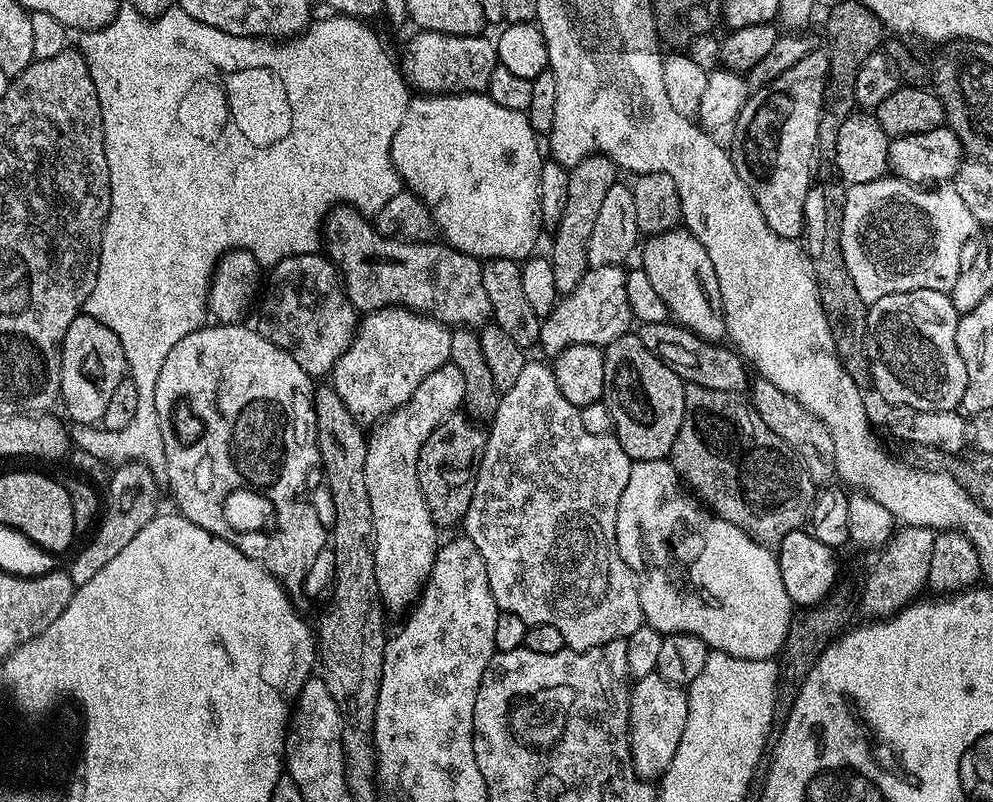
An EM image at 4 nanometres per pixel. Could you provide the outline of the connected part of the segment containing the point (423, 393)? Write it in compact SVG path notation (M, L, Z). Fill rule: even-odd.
M451 362L442 365L438 370L434 370L434 374L430 374L422 381L422 386L418 386L418 390L414 390L414 394L410 398L410 402L406 402L398 410L390 413L385 420L380 421L371 429L368 436L368 449L366 450L366 494L370 494L370 510L372 511L372 538L374 547L374 562L376 563L376 581L378 582L378 590L380 591L380 599L384 602L384 607L389 613L400 612L411 609L417 603L418 597L428 579L430 570L436 561L436 549L438 547L438 529L432 520L430 510L426 506L426 502L422 498L422 486L418 486L418 454L422 450L422 446L426 442L426 438L430 438L430 434L434 434L436 427L449 416L450 413L464 408L464 399L466 398L466 381L462 378L462 370L458 370L458 366L454 366Z

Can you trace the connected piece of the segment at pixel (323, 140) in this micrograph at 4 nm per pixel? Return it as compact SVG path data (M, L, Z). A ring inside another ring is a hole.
M122 6L116 11L116 16L110 23L101 28L95 28L92 32L83 33L79 38L78 50L84 55L86 66L90 70L90 78L94 82L94 90L98 94L98 102L102 110L102 130L104 131L104 153L106 154L106 162L110 170L110 190L112 197L110 198L110 210L108 217L104 223L104 233L102 234L102 246L100 247L100 265L98 266L98 278L94 282L94 290L90 290L90 298L86 298L86 302L82 305L83 311L100 323L101 329L110 331L116 335L116 340L120 343L120 348L124 351L124 360L128 363L127 375L134 382L134 386L138 386L138 411L134 414L133 420L123 428L123 430L114 430L113 432L104 431L100 426L89 426L87 424L76 424L71 429L70 440L73 445L76 444L88 456L93 456L96 460L105 460L111 466L119 466L121 464L129 464L130 462L138 462L144 464L152 472L157 484L164 486L168 483L168 471L166 470L166 446L162 446L162 426L158 426L158 410L154 407L154 390L158 387L158 370L162 370L162 362L166 362L166 354L170 354L170 350L174 350L174 346L178 346L178 342L182 342L182 338L186 338L186 334L194 334L194 330L205 327L206 319L209 315L208 311L208 288L212 285L212 276L216 273L216 264L228 252L248 252L260 264L261 269L271 270L278 262L282 262L282 258L290 258L291 256L301 256L302 254L310 254L311 252L319 253L322 248L322 229L324 222L328 218L328 213L333 208L340 207L341 204L348 204L351 208L357 208L365 216L372 218L378 210L382 210L382 206L386 206L386 202L390 202L390 198L394 198L394 194L398 194L402 190L402 181L400 175L396 172L396 167L392 164L392 143L394 142L394 134L398 134L398 126L402 126L402 118L406 118L406 110L408 109L408 102L410 99L410 88L406 83L401 69L394 61L388 57L388 52L384 49L383 44L379 38L366 28L359 19L352 16L341 16L339 14L328 14L325 20L317 19L315 22L309 23L308 27L298 36L285 39L283 42L273 42L268 38L261 38L258 36L235 36L234 34L226 34L222 30L218 30L214 26L206 26L202 22L198 22L194 18L190 18L190 14L186 14L186 10L182 10L178 6L166 10L161 16L149 18L144 16L137 8L131 6Z

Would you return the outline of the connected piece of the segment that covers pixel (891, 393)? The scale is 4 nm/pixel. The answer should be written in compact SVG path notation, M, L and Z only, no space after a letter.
M910 290L902 294L886 294L886 298L878 298L871 301L868 310L868 334L866 343L868 345L868 361L872 371L872 388L882 399L885 405L891 406L901 404L902 406L914 406L914 410L956 410L960 408L962 398L966 394L966 362L962 362L962 354L958 354L958 342L956 331L961 313L954 310L954 302L951 295L938 290Z

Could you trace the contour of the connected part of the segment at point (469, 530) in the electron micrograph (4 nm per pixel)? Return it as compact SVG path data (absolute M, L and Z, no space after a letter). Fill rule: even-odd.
M529 359L522 366L521 376L515 380L514 386L510 386L501 395L498 410L490 421L490 427L487 429L488 441L484 447L484 457L480 463L480 469L476 475L474 482L474 498L470 498L470 510L466 510L462 521L463 535L469 536L474 542L474 546L478 546L478 554L482 554L482 562L486 562L486 578L490 578L490 594L494 594L494 602L502 612L510 614L518 614L518 618L522 618L528 624L545 624L546 626L554 626L564 639L565 645L574 651L590 651L592 647L600 647L603 644L614 642L615 639L627 640L630 634L634 634L634 630L645 627L644 615L642 614L642 602L640 601L640 585L636 582L636 575L630 570L630 566L622 558L622 554L618 550L618 542L616 541L616 519L618 518L618 502L622 498L622 490L626 490L626 481L630 478L630 470L634 461L626 454L626 450L622 450L622 446L616 441L615 435L609 434L590 434L586 430L586 426L582 426L582 418L580 417L580 409L575 408L570 402L566 402L566 398L562 398L562 390L558 390L558 382L554 378L551 367L546 363L539 364L538 361Z

